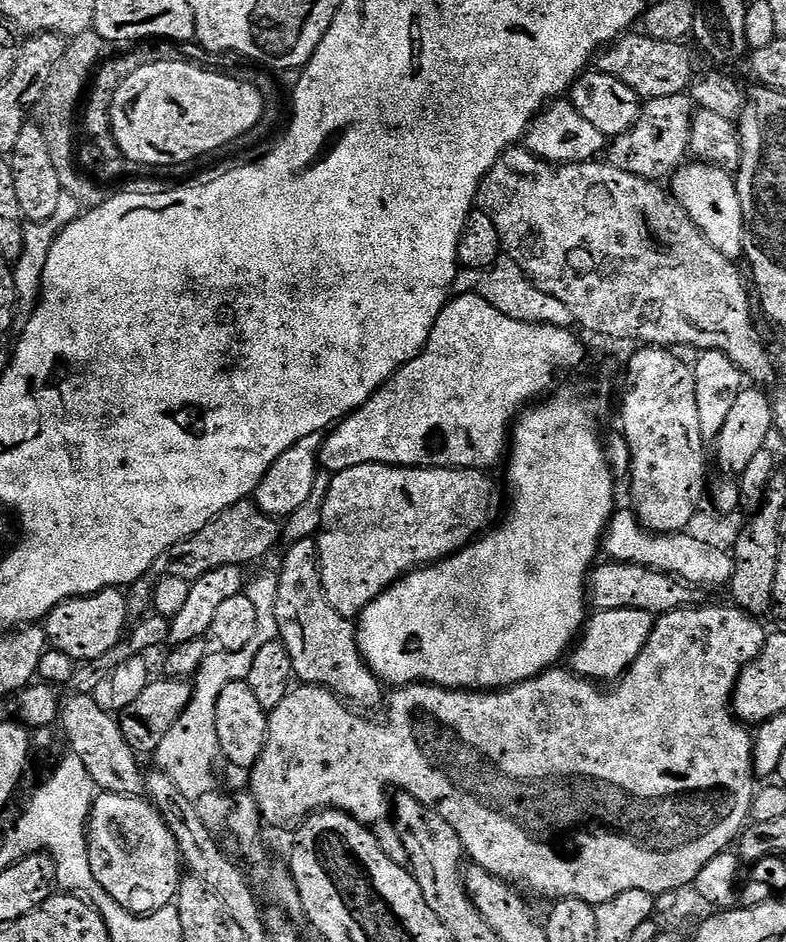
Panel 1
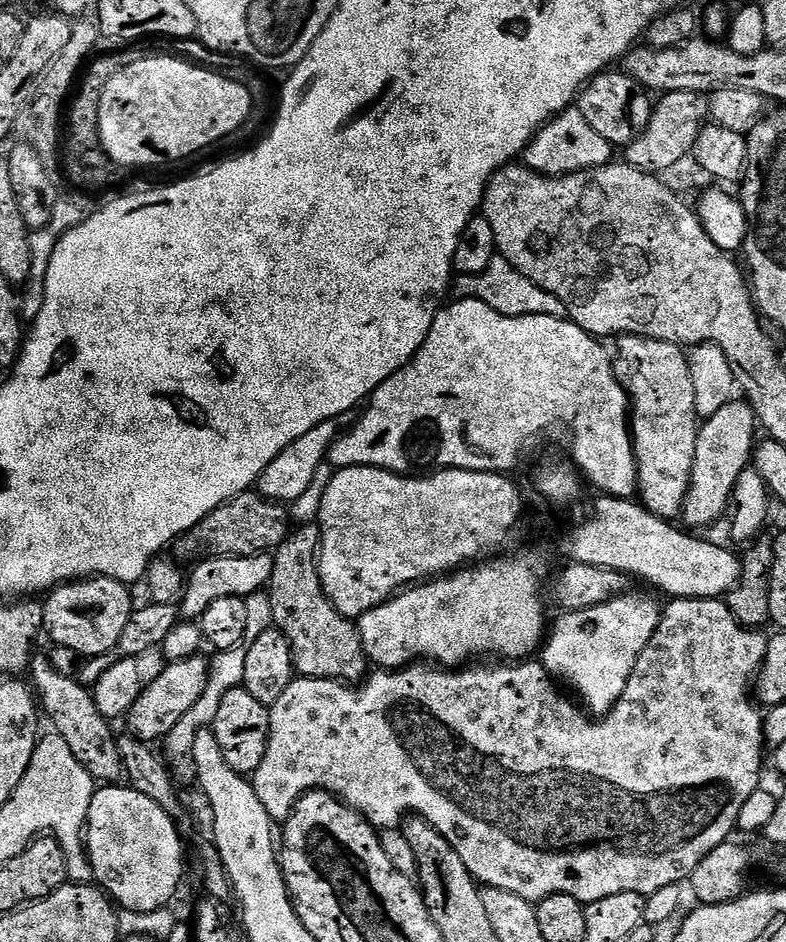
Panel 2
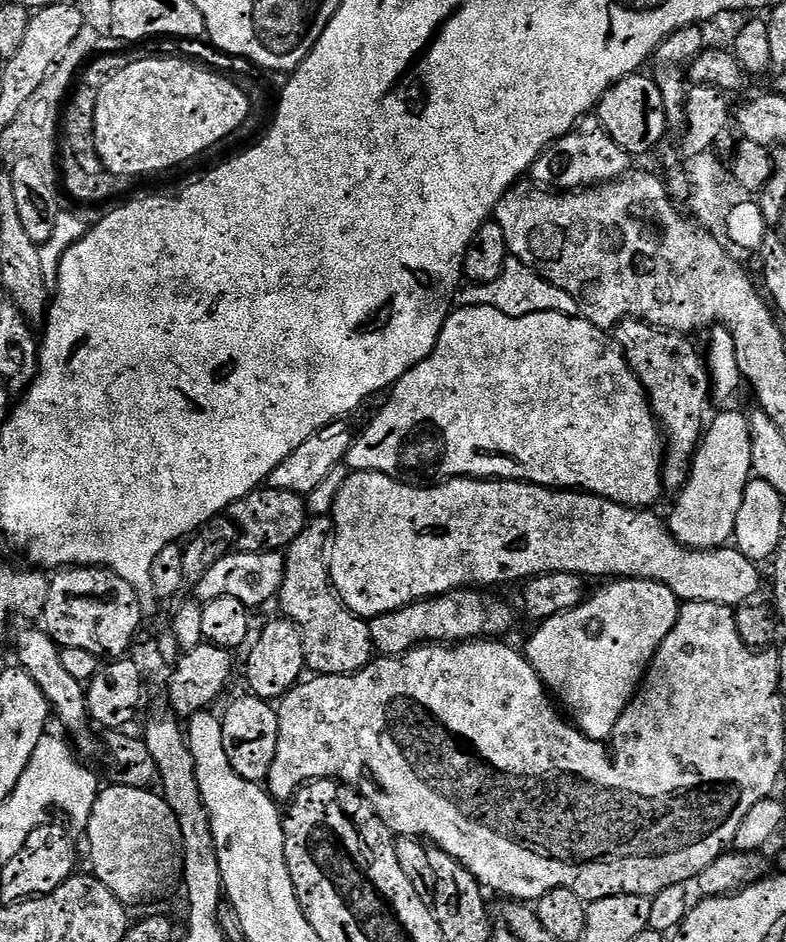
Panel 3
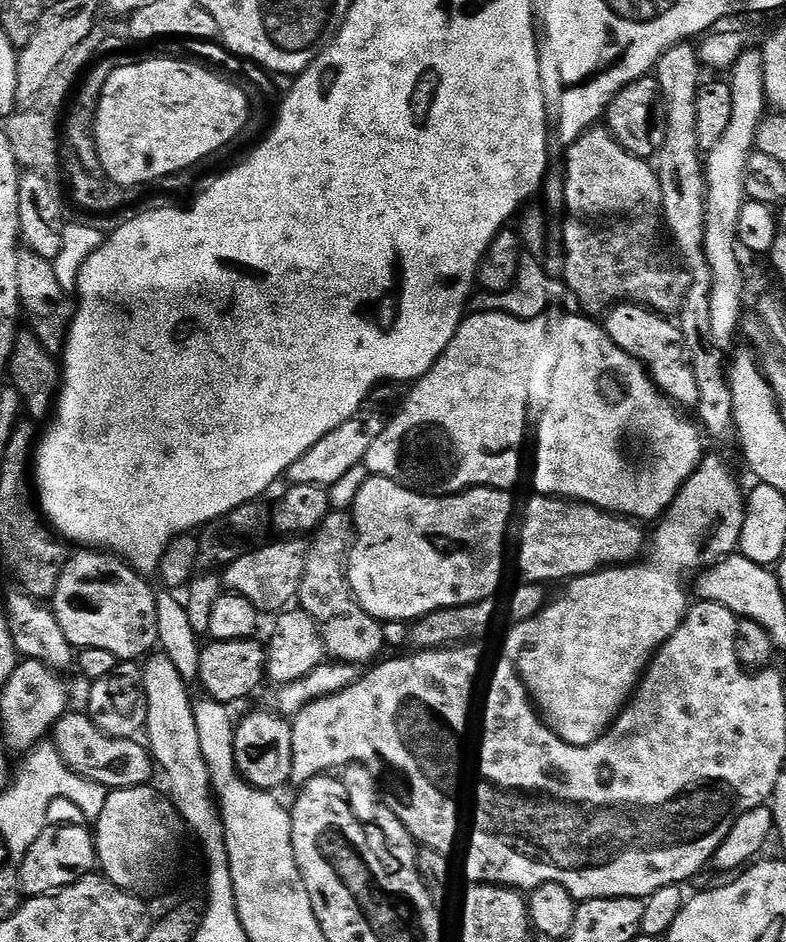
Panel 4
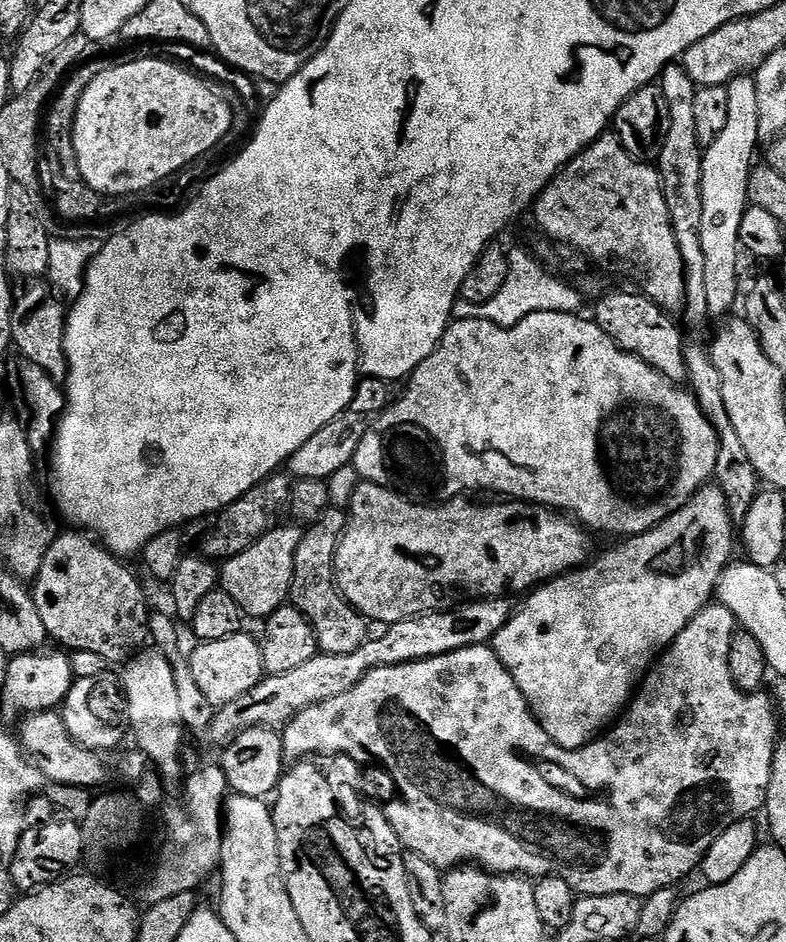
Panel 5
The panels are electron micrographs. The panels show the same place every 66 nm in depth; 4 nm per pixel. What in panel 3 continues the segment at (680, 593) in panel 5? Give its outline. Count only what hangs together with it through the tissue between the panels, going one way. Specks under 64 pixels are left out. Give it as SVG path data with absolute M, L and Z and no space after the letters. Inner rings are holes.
M720 412L711 417L706 431L702 436L702 443L697 447L692 457L688 480L679 489L676 505L672 508L672 517L667 517L666 523L672 537L688 548L723 548L729 543L733 535L737 535L739 514L743 510L743 496L749 480L753 479L752 470L752 431L748 425L748 416L740 412ZM613 579L605 588L589 595L578 607L563 612L543 621L540 628L522 648L529 662L534 666L544 682L545 688L563 707L568 707L567 715L585 736L591 740L607 741L616 729L621 713L636 695L636 689L644 673L648 671L648 663L654 658L658 646L674 630L674 622L680 613L680 601L676 595L668 591L665 584L653 580Z

